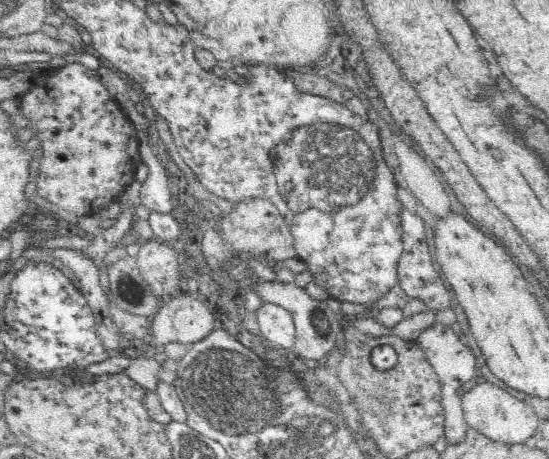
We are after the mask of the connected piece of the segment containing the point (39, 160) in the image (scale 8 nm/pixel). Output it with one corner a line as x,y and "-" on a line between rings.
80,62
67,63
65,66
55,69
55,73
44,75
44,79
46,85
42,83
42,75
40,75
40,77
38,77
38,75
33,77
33,83
38,83
38,85
33,85
33,88
28,91
28,93
25,93
17,100
20,107
22,107
21,112
30,119
33,129
36,130
34,137
40,141
34,167
35,176
33,177
33,183
36,184
37,194
44,199
45,205
55,210
62,207
64,211
74,213
78,217
94,215
98,213
99,210
109,205
110,202
119,202
120,198
124,197
125,189
128,189
129,184
135,179
136,170
138,169
139,163
142,161
140,152
138,151
139,138
136,135
136,128
134,128
134,124
124,116
118,103
116,104
116,101
112,99
110,93
108,93
106,86
104,86
103,82
95,75
95,71
90,70
88,67
84,66
84,64

